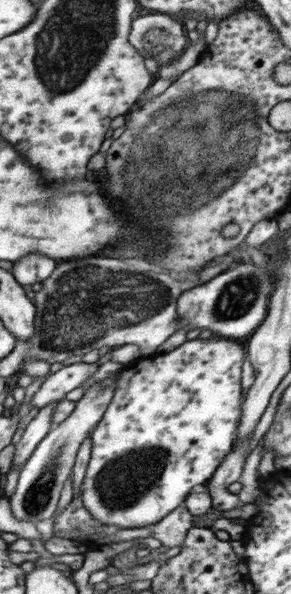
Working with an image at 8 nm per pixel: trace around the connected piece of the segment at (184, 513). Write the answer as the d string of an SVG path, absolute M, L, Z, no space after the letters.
M183 504L176 511L165 516L161 522L152 525L152 528L154 528L152 537L158 539L162 545L174 548L174 546L181 546L186 540L188 531L193 526L193 516Z

